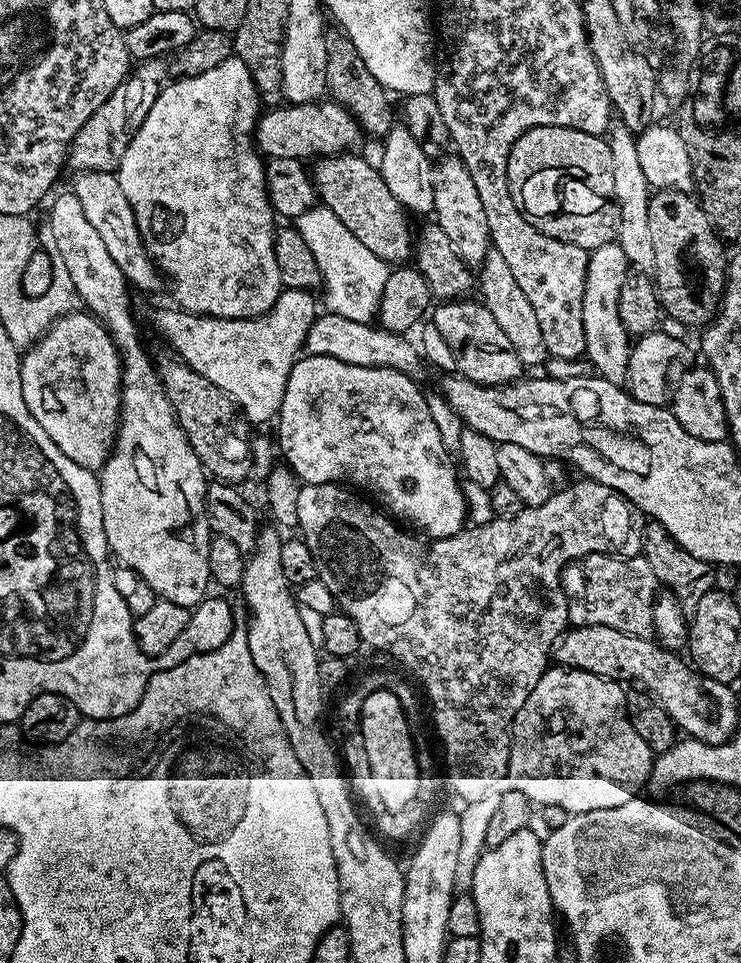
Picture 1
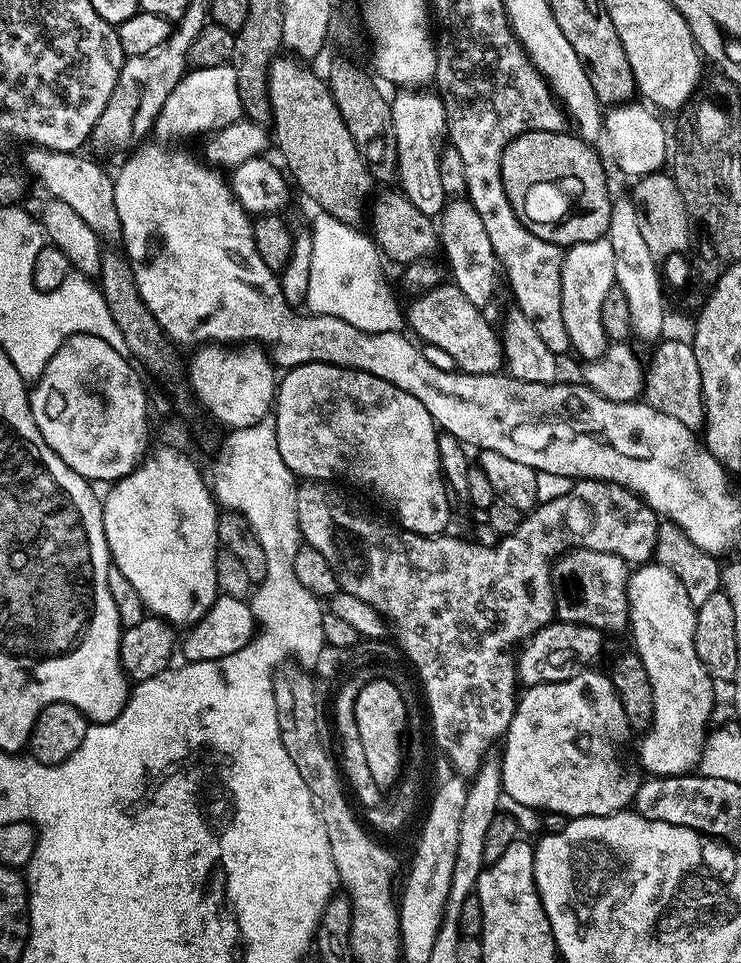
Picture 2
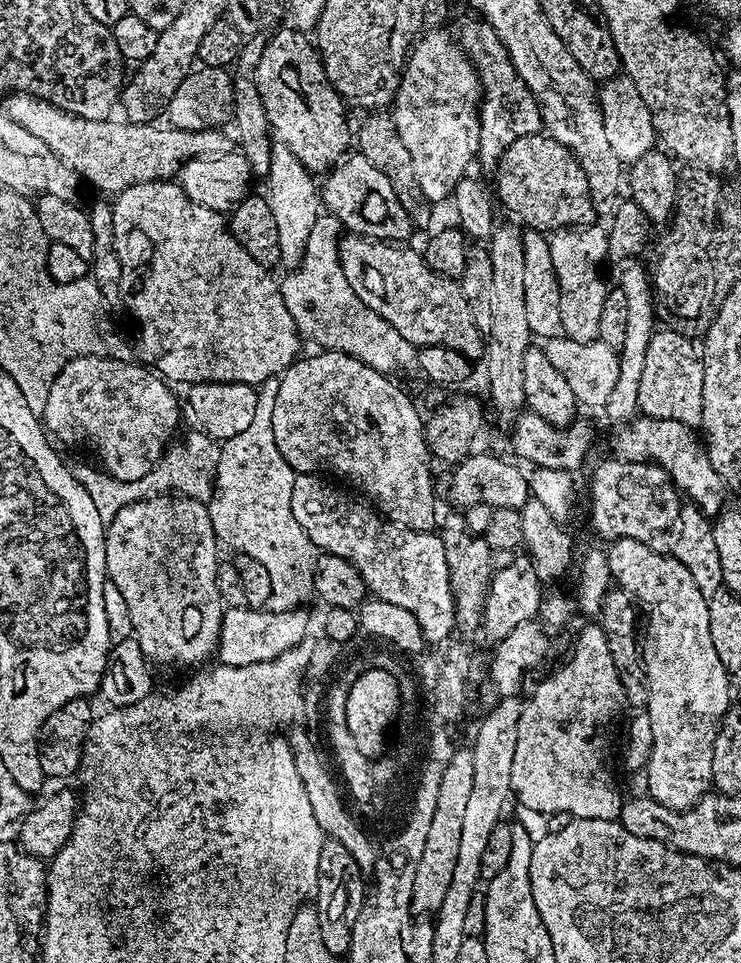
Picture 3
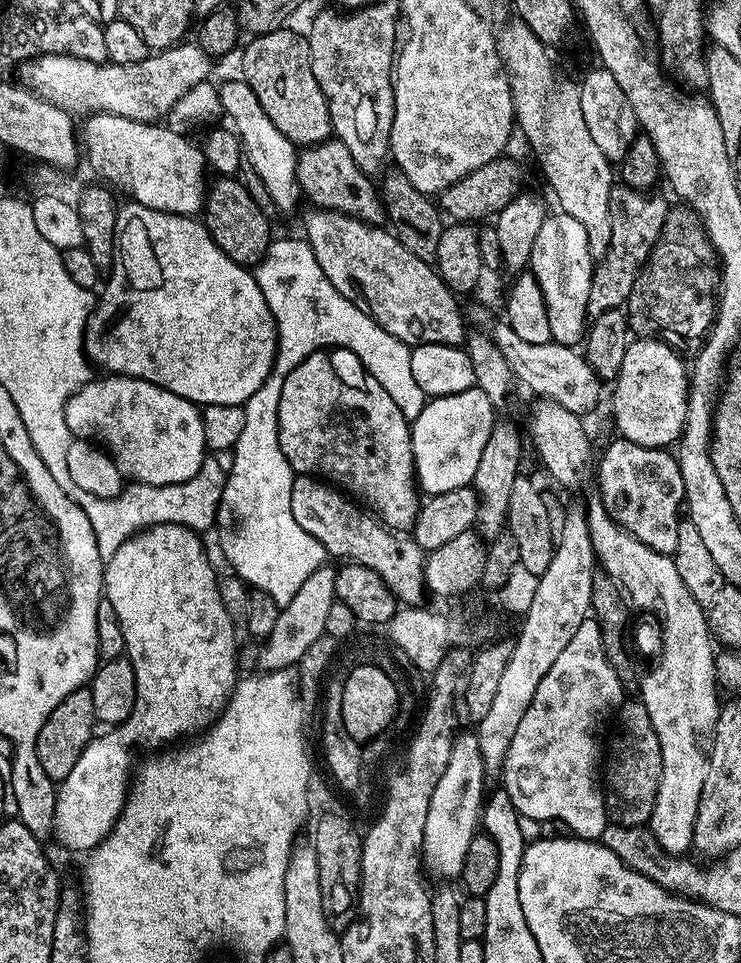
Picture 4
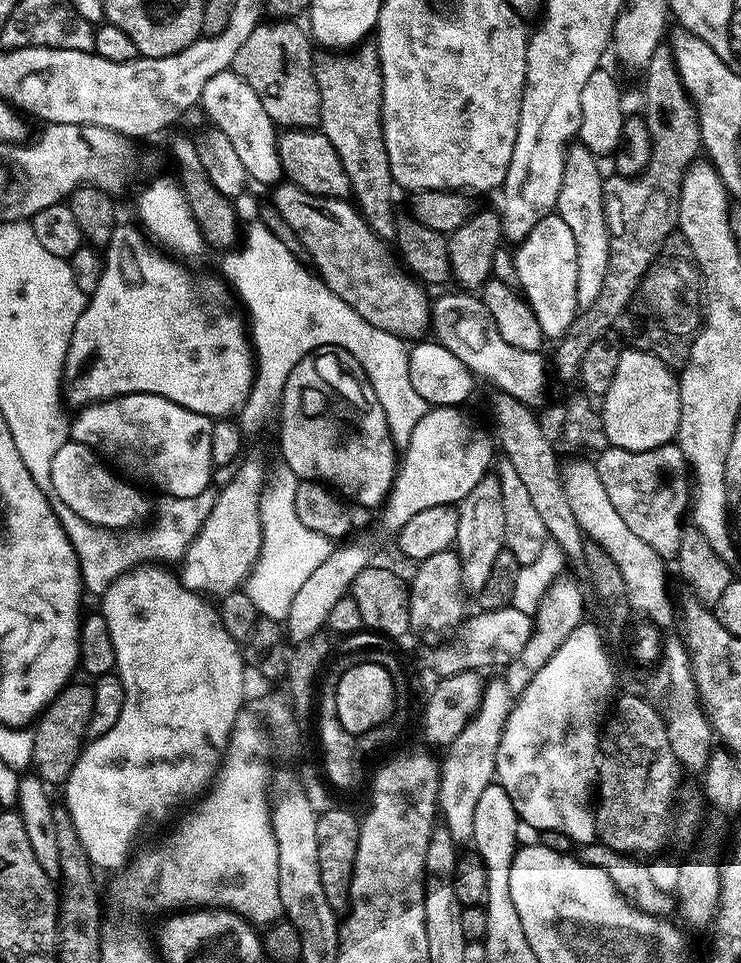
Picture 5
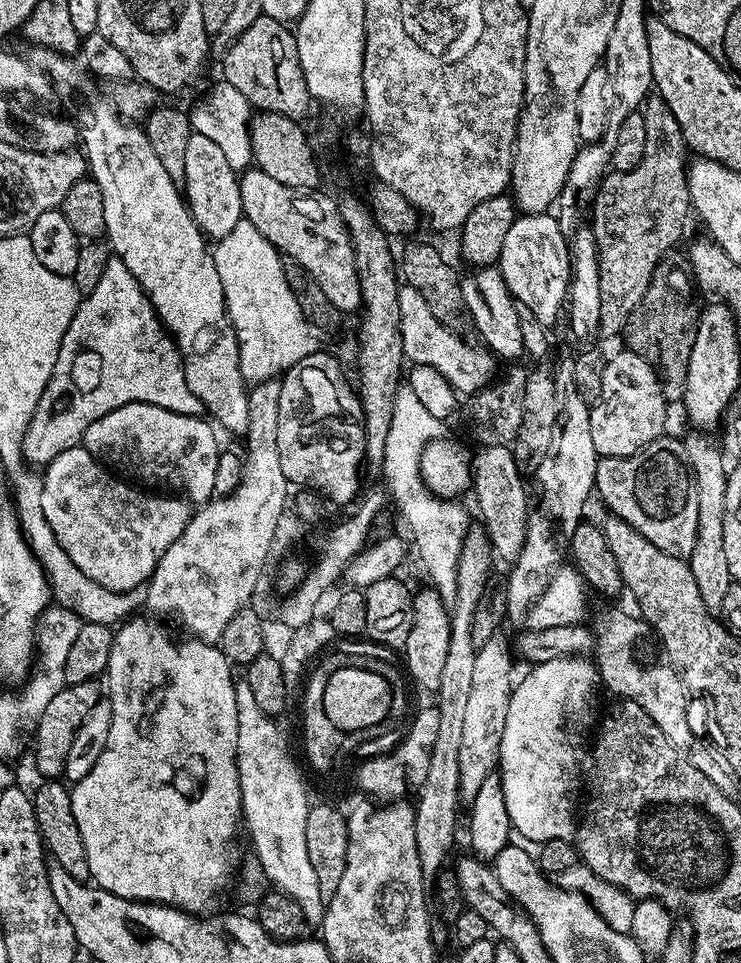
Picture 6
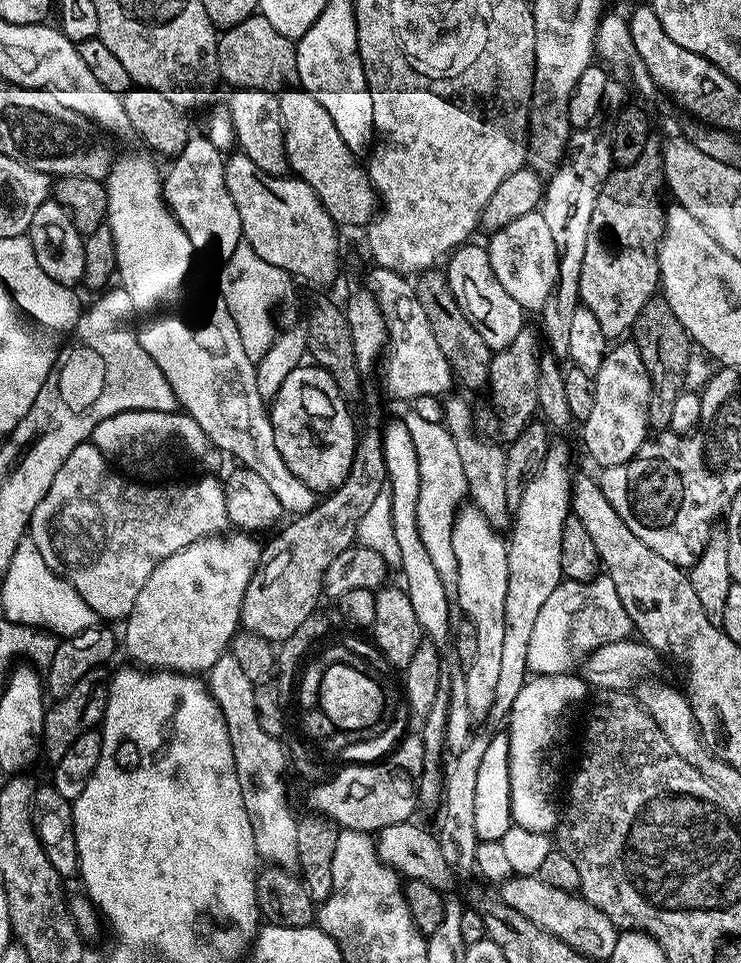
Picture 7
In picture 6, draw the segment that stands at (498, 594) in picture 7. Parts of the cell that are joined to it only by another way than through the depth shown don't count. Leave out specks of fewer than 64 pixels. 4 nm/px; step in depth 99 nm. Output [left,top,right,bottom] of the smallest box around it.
[458,634,514,802]

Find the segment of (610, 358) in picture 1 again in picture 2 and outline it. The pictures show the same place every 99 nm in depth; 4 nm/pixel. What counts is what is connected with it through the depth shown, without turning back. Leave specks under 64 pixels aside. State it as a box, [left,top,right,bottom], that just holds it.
[560,238,615,361]

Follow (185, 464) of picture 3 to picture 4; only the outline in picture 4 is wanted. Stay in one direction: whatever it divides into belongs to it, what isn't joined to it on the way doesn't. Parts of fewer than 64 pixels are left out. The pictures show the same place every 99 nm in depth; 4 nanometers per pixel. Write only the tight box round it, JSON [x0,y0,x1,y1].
[67,456,227,561]

